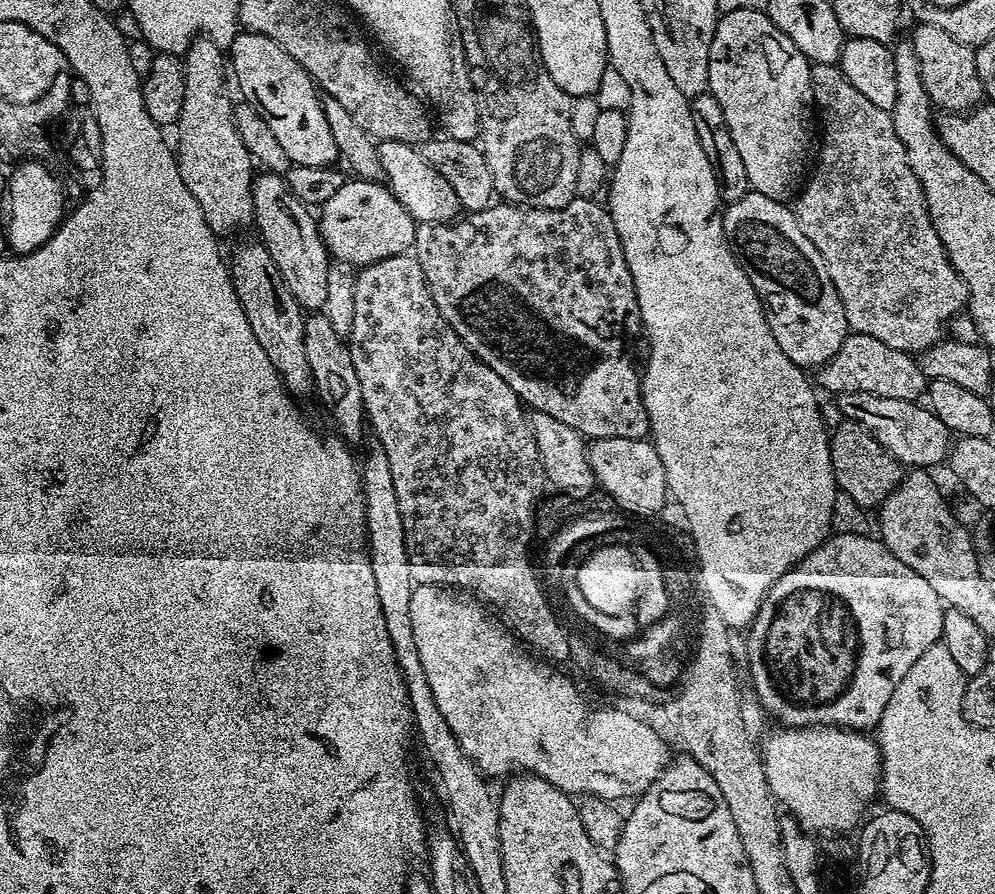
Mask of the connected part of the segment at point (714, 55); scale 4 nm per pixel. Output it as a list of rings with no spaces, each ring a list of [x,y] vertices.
[[[734,10],[723,13],[717,19],[714,42],[710,46],[708,79],[712,96],[718,98],[718,106],[722,106],[722,114],[726,114],[730,138],[734,138],[734,146],[738,146],[738,154],[746,165],[749,189],[766,194],[766,198],[791,201],[806,180],[804,160],[811,161],[814,156],[812,64],[802,50],[798,50],[798,46],[794,46],[794,42],[790,42],[790,38],[786,38],[778,26],[774,26],[767,12]]]

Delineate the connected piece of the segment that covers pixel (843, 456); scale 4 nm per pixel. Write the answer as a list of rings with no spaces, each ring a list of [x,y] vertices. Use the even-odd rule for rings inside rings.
[[[841,419],[840,425],[831,429],[828,437],[830,446],[830,466],[839,491],[845,492],[861,510],[879,509],[880,503],[896,489],[902,479],[902,465],[862,426],[853,420]]]

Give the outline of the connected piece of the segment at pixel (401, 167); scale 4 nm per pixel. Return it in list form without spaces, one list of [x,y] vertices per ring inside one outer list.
[[[381,140],[376,145],[378,162],[382,162],[383,179],[388,189],[406,206],[406,210],[413,216],[417,224],[450,224],[461,215],[462,209],[458,202],[458,194],[450,187],[450,182],[426,162],[419,147],[406,142]]]

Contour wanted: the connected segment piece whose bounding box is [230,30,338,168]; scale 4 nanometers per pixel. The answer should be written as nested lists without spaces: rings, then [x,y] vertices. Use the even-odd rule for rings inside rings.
[[[241,31],[233,40],[230,49],[230,72],[236,75],[236,84],[240,87],[243,103],[249,104],[266,120],[271,133],[278,138],[278,143],[286,150],[292,164],[302,166],[322,166],[327,168],[337,163],[334,137],[330,135],[330,125],[326,123],[326,114],[322,114],[321,93],[318,91],[308,71],[298,66],[278,42],[266,38],[257,32]]]

